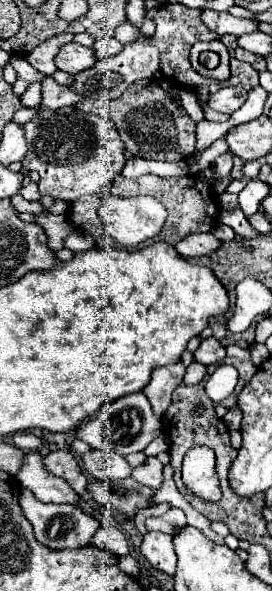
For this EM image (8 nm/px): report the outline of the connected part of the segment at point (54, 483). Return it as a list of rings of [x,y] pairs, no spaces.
[[[28,453],[26,463],[18,471],[16,479],[28,487],[42,503],[66,503],[66,505],[76,505],[80,497],[76,495],[74,489],[68,487],[68,483],[52,473],[48,473],[42,465],[42,455],[40,453]]]

